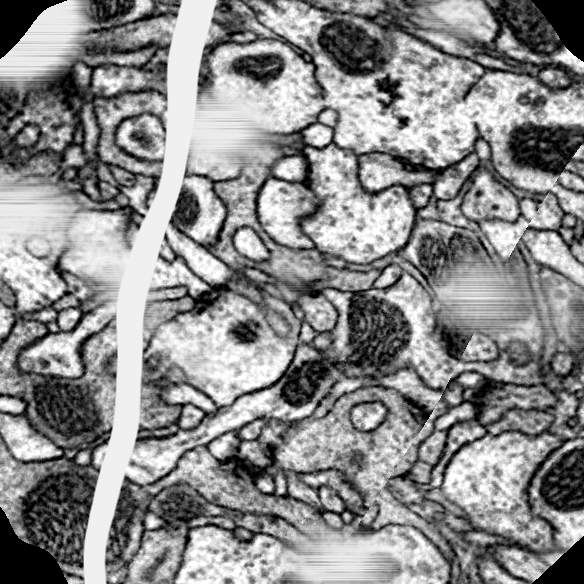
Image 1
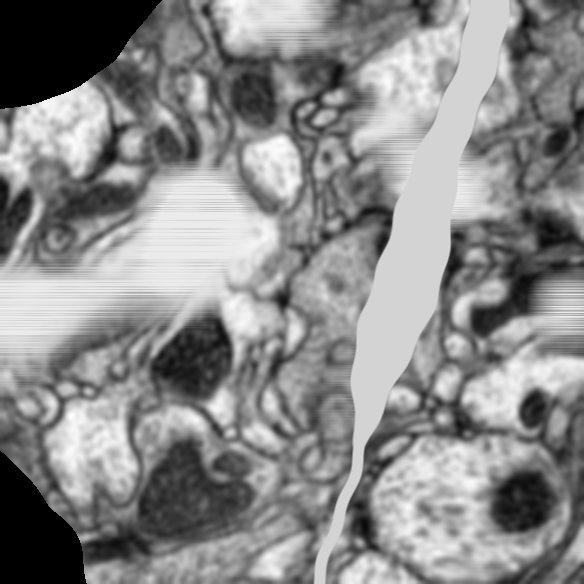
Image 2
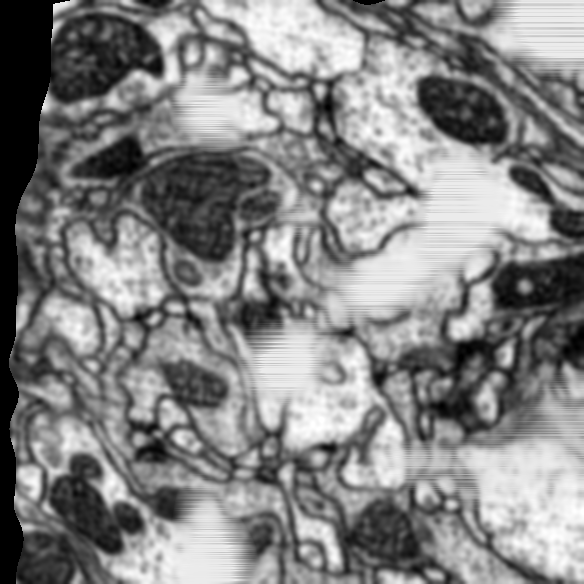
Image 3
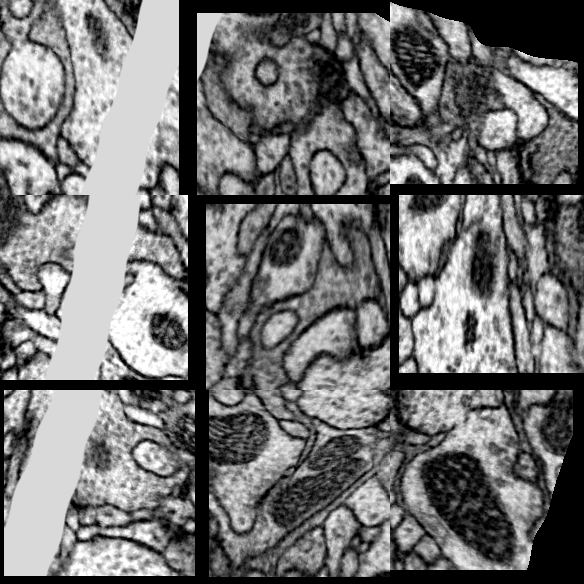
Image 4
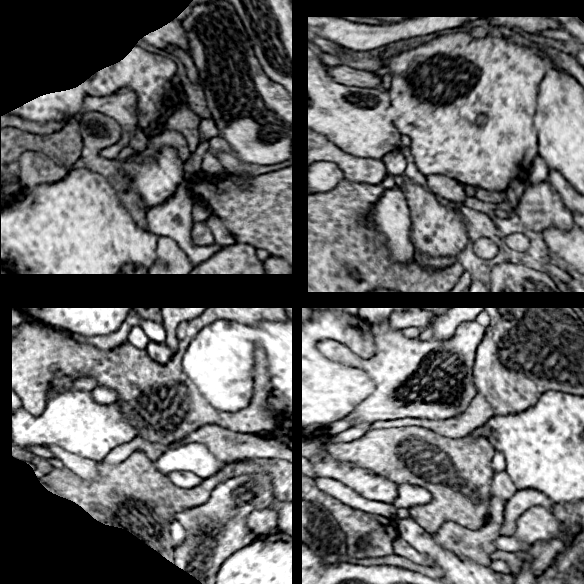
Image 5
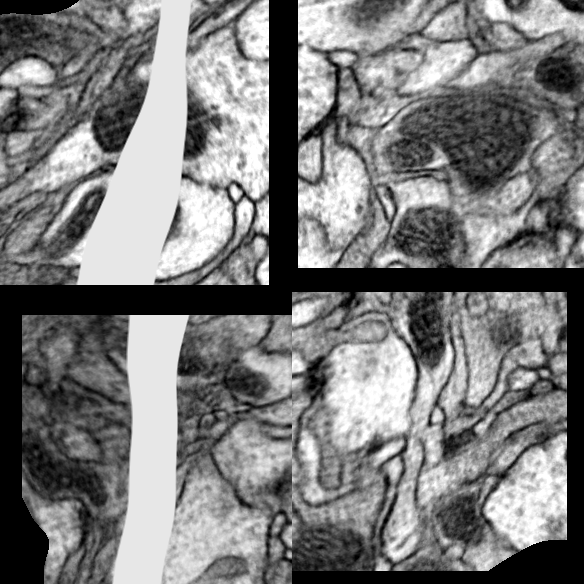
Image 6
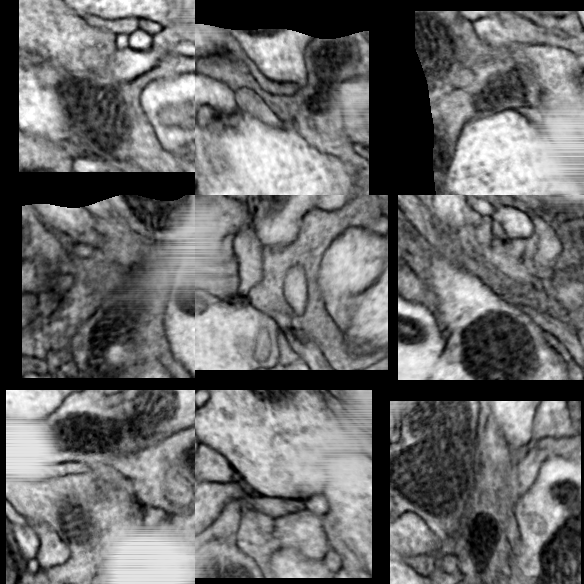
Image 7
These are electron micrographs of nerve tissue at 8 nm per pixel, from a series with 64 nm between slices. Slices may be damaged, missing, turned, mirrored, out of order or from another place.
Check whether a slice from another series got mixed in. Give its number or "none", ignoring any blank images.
none

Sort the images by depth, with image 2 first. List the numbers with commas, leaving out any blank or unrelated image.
2, 5, 3, 7, 6, 1, 4

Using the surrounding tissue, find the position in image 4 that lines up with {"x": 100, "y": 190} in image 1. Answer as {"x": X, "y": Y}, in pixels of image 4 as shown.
{"x": 267, "y": 175}

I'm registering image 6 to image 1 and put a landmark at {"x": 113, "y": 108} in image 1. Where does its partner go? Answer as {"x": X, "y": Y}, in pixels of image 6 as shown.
{"x": 89, "y": 355}

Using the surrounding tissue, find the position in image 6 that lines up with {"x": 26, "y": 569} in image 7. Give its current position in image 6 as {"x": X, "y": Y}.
{"x": 546, "y": 378}

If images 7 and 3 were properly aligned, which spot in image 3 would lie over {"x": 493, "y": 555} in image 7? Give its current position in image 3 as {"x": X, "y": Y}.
{"x": 105, "y": 149}

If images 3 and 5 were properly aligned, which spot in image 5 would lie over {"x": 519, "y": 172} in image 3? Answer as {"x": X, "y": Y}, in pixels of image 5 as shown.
{"x": 369, "y": 100}

